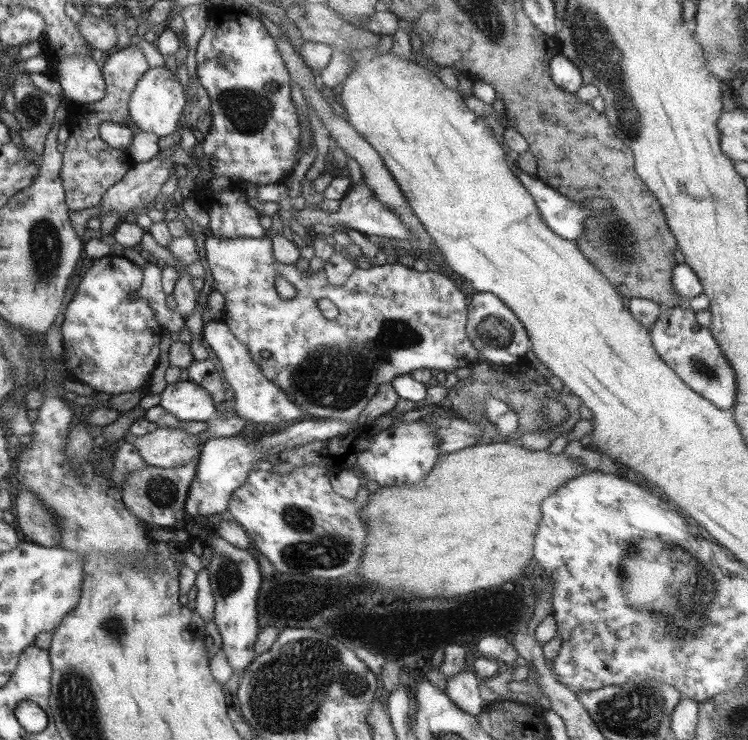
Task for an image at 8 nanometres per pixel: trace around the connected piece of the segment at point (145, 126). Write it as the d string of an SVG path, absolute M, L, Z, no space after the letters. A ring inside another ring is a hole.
M165 66L158 68L149 68L145 72L141 79L137 82L135 88L132 90L130 97L128 98L127 112L130 117L131 124L140 130L141 132L150 132L155 136L169 136L175 134L178 130L179 118L181 118L184 104L186 103L186 96L181 84L177 80L177 76L172 74Z

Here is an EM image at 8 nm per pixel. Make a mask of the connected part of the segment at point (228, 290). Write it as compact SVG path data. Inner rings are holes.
M205 236L203 240L203 250L205 250L207 268L210 270L208 278L213 284L214 290L219 291L224 298L224 307L221 310L221 320L223 324L229 328L231 334L246 348L252 362L258 366L258 371L279 388L279 390L282 390L305 417L317 419L335 418L335 420L339 420L339 422L349 424L349 432L351 432L358 427L357 420L359 414L365 404L367 404L367 401L375 394L375 389L379 384L391 382L392 378L409 374L412 370L431 370L435 368L435 370L438 371L450 372L452 370L455 371L456 368L469 368L479 363L479 354L473 346L473 343L467 338L465 332L468 311L467 299L465 300L465 296L455 287L453 281L441 273L429 271L429 269L424 272L418 272L402 264L385 263L365 269L355 267L351 271L349 278L347 278L343 284L333 286L329 284L323 270L312 273L308 273L307 270L300 272L294 264L278 263L272 253L272 242L267 236L261 238ZM275 276L285 278L289 284L294 286L295 296L293 296L293 298L279 298L279 294L277 294L275 287L273 287ZM319 298L327 298L327 300L330 300L336 306L338 315L334 319L325 319L321 313L319 313L319 309L317 309L317 300L319 300ZM262 350L267 350L270 357L265 359L261 358Z

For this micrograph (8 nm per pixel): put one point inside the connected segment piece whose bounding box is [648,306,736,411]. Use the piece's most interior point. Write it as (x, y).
(688, 349)

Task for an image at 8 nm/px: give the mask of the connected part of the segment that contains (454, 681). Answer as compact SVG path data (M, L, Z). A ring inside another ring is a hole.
M463 669L455 676L447 678L444 693L453 702L453 705L461 708L465 714L476 717L482 711L482 700L477 689L479 680L475 673Z

